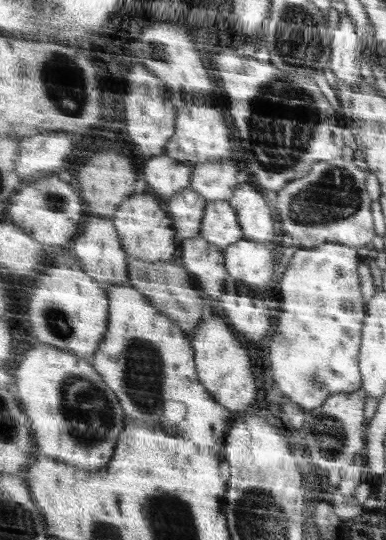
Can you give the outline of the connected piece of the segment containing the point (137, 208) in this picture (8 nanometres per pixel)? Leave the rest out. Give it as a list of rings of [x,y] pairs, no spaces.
[[[147,189],[144,192],[134,193],[127,201],[119,206],[114,220],[121,234],[122,242],[129,256],[148,262],[171,262],[177,253],[177,234],[173,229],[173,218],[167,215],[161,202],[163,198]]]

